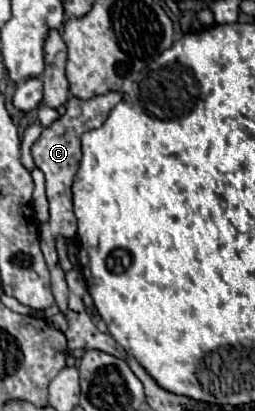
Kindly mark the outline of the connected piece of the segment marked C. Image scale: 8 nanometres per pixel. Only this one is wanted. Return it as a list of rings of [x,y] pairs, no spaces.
[[[110,92],[108,96],[96,96],[92,100],[80,100],[80,98],[72,96],[68,100],[68,104],[66,104],[66,114],[60,120],[56,120],[52,126],[44,128],[42,136],[32,146],[34,162],[36,162],[36,166],[46,176],[46,196],[48,196],[48,202],[50,202],[50,222],[42,224],[40,246],[42,246],[44,258],[46,258],[50,274],[52,274],[52,294],[54,294],[56,304],[58,304],[62,314],[68,312],[68,286],[66,286],[66,280],[64,280],[64,270],[58,266],[58,256],[56,256],[54,240],[56,240],[56,236],[63,236],[66,239],[72,239],[76,236],[77,220],[74,212],[72,212],[72,192],[70,192],[70,186],[72,186],[74,174],[76,174],[80,158],[82,158],[80,136],[84,132],[88,132],[88,130],[100,128],[106,122],[110,110],[120,100],[122,100],[120,92]]]

